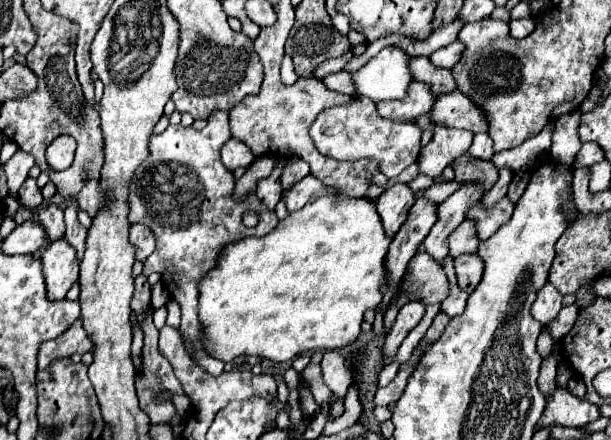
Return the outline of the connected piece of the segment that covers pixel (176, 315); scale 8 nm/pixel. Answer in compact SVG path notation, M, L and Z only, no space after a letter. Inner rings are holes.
M170 298L170 300L166 302L166 310L168 310L168 322L166 322L166 324L178 328L178 324L180 324L180 306L178 306L178 302L174 302L174 300Z

